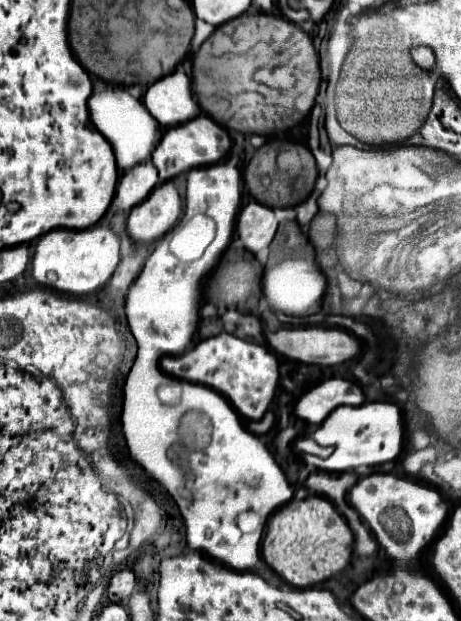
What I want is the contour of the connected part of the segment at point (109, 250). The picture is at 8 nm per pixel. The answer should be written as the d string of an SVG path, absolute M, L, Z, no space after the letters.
M96 224L89 230L56 228L41 236L41 240L37 242L31 262L31 274L35 282L47 288L83 296L99 290L113 276L119 258L119 238L105 225Z

